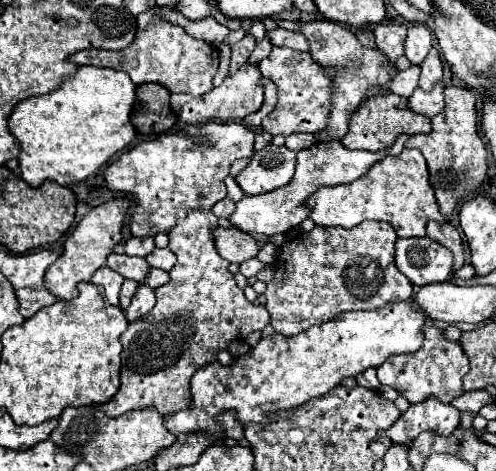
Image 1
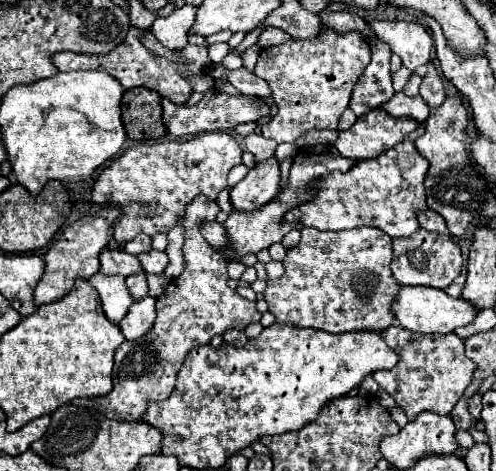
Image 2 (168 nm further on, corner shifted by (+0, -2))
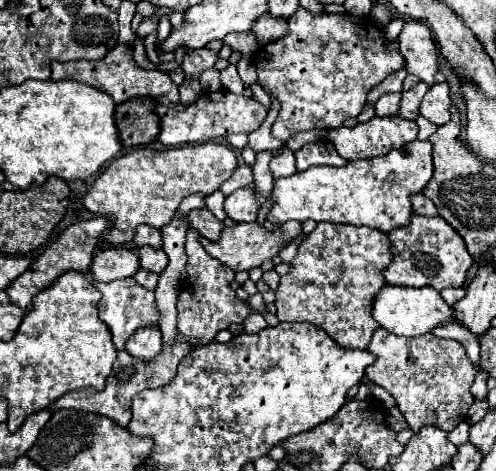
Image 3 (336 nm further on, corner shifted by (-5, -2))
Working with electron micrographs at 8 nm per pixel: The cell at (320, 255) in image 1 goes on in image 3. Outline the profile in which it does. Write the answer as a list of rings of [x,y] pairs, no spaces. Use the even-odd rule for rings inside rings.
[[[320,222],[298,246],[296,258],[290,262],[290,270],[280,278],[276,288],[276,308],[280,322],[310,322],[322,328],[330,338],[334,338],[344,348],[366,348],[372,334],[380,324],[372,318],[372,304],[380,288],[386,286],[384,270],[392,262],[392,250],[388,234],[368,228],[368,226],[348,226]]]

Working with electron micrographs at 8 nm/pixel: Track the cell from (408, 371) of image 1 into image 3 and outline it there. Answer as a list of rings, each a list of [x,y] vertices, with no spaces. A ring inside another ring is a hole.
[[[378,328],[368,344],[368,350],[376,356],[376,362],[366,368],[366,378],[396,398],[398,410],[404,414],[414,432],[426,424],[450,432],[456,424],[466,420],[466,412],[474,402],[470,386],[474,384],[478,366],[468,358],[460,342],[436,338],[434,334],[408,340]]]

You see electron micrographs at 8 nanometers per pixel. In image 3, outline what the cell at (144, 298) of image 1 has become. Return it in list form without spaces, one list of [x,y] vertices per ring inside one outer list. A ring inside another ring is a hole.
[[[156,324],[138,328],[126,342],[126,350],[136,358],[154,358],[162,348],[162,332]]]

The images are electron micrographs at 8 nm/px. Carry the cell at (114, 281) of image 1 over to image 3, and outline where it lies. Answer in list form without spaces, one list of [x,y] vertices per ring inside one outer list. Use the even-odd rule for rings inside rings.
[[[134,278],[112,280],[112,282],[94,282],[94,286],[102,292],[102,298],[98,302],[100,320],[108,324],[118,350],[124,348],[124,342],[128,340],[128,336],[136,328],[148,326],[148,324],[158,324],[158,308],[154,304],[154,292],[150,292],[150,290],[142,288],[140,284],[136,284]]]

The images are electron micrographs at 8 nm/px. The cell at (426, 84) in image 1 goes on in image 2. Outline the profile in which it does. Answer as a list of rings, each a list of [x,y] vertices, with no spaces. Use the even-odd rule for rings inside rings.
[[[429,64],[429,72],[421,82],[421,92],[419,94],[421,94],[421,98],[427,102],[427,106],[431,110],[439,108],[443,104],[443,100],[445,100],[441,76],[439,76],[439,72],[437,72],[437,68],[433,64]]]

